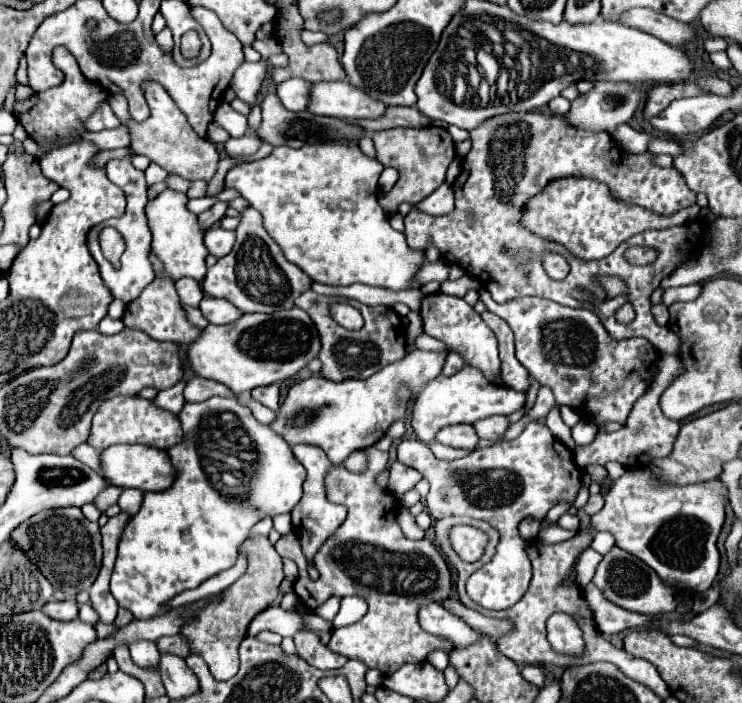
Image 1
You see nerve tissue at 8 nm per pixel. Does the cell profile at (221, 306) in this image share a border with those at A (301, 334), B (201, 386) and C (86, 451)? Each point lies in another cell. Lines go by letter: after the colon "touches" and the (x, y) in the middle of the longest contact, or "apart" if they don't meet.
A: touches (225, 323)
B: apart
C: apart

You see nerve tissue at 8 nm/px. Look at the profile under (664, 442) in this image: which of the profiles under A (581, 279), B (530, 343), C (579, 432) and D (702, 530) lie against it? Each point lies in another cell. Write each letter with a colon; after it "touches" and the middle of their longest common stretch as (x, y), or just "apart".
A: touches (668, 353)
B: touches (645, 389)
C: touches (590, 442)
D: touches (635, 467)

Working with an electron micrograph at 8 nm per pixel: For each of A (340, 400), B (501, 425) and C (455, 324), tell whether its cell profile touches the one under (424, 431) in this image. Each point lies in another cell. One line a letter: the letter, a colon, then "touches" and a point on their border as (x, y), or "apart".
A: touches (427, 381)
B: touches (489, 416)
C: touches (483, 375)

